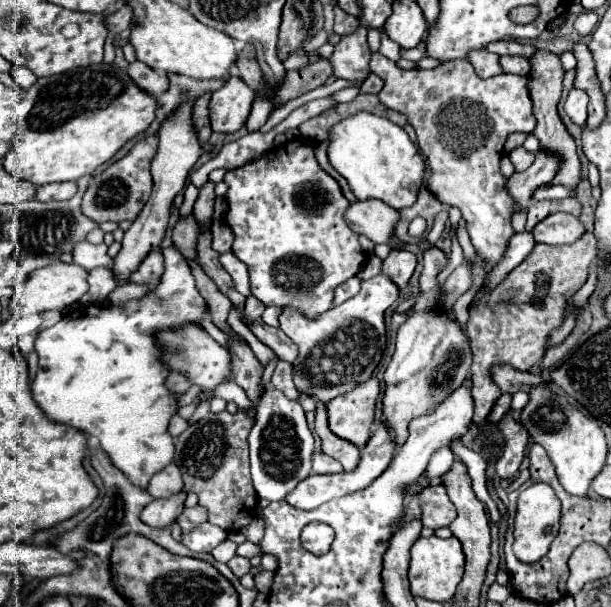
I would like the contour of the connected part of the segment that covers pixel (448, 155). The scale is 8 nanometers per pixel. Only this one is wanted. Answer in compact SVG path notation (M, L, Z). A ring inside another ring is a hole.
M381 53L371 55L371 73L379 75L385 83L377 95L379 101L389 109L407 115L411 125L415 121L417 145L427 161L427 167L431 169L427 189L441 203L457 207L461 211L461 217L467 223L471 243L475 245L479 257L487 261L487 269L491 269L491 265L495 265L495 261L503 257L503 245L507 245L507 241L513 235L511 227L513 201L511 197L507 197L505 177L499 173L499 159L503 153L501 149L509 133L535 129L535 117L531 113L531 97L527 93L527 77L501 73L489 79L479 79L467 59L447 61L429 71L417 71L417 69L407 71L397 67L397 63L389 61Z

